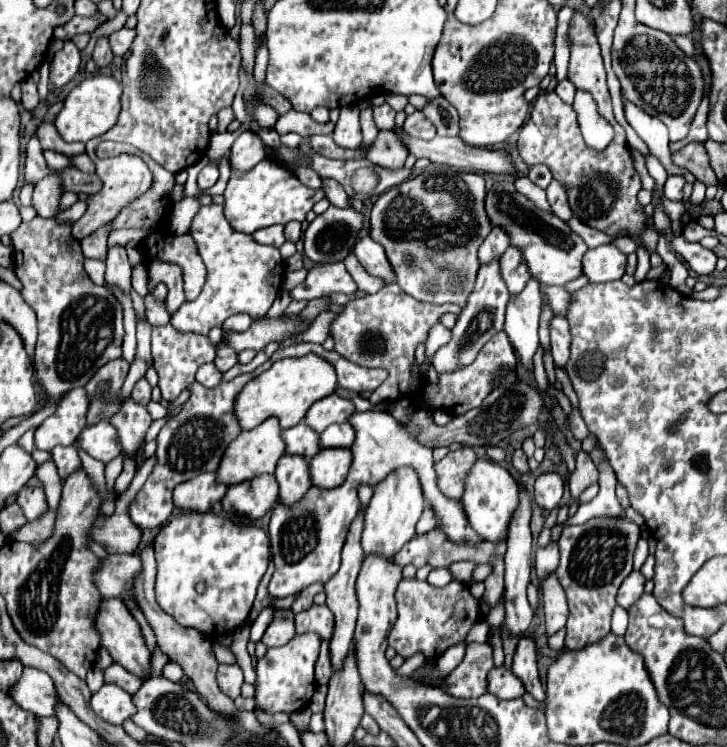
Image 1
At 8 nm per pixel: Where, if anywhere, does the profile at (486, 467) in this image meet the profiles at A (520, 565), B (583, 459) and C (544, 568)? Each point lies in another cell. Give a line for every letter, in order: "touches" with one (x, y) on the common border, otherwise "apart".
A: touches (512, 513)
B: apart
C: apart

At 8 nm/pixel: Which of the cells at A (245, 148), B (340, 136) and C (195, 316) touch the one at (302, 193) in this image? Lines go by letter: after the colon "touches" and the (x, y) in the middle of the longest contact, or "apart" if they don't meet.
A: touches (250, 167)
B: apart
C: touches (232, 226)

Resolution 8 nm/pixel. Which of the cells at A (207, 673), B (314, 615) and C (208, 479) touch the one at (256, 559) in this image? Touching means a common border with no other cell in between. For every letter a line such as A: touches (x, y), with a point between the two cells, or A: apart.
A: touches (164, 610)
B: apart
C: touches (193, 511)

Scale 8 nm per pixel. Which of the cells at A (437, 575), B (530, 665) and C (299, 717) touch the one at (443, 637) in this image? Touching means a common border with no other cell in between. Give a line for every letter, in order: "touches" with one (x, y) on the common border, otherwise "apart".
A: touches (439, 586)
B: apart
C: apart

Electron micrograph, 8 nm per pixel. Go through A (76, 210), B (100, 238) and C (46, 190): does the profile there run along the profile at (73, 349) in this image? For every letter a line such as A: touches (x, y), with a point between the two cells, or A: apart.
A: touches (63, 220)
B: touches (81, 249)
C: touches (46, 217)

